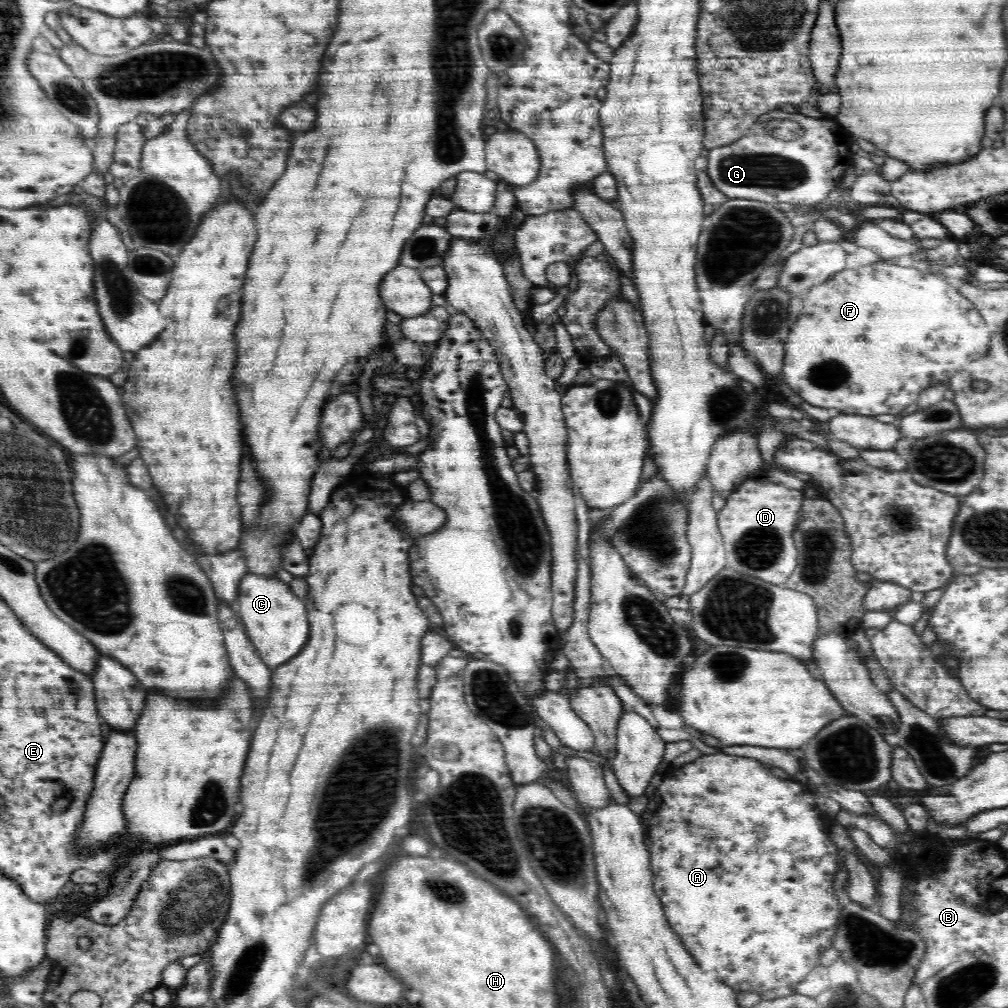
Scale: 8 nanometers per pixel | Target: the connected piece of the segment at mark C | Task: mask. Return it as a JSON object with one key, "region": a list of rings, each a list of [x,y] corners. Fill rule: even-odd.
{"region":[[[246,572],[239,584],[235,607],[248,639],[266,666],[275,669],[303,650],[310,640],[310,624],[304,599],[277,577],[251,576]]]}

